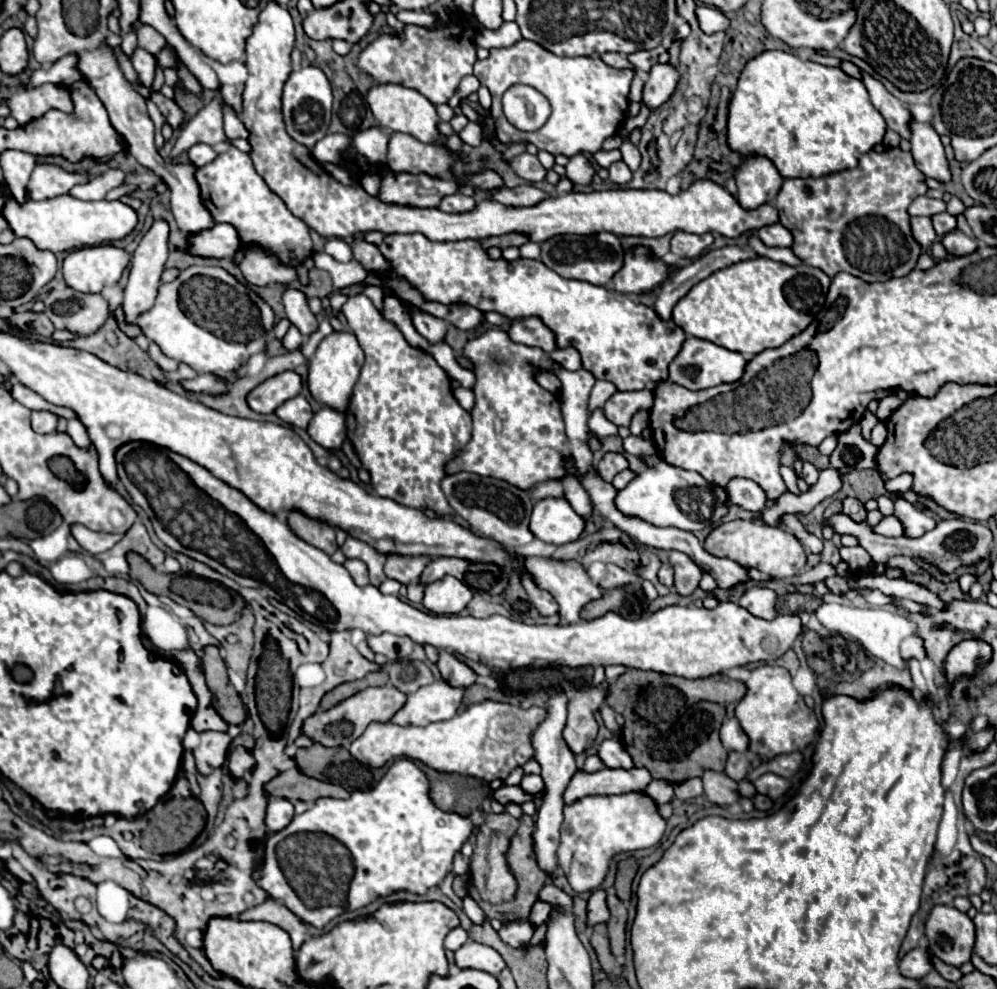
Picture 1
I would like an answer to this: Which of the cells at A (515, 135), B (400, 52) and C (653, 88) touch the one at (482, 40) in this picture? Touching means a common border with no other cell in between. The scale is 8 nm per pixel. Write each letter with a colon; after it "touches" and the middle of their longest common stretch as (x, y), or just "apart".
A: touches (506, 46)
B: touches (473, 38)
C: apart

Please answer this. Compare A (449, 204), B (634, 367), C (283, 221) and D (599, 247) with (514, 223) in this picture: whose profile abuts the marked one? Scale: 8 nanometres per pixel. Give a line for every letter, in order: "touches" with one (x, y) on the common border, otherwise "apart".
A: touches (457, 212)
B: touches (431, 239)
C: touches (277, 195)
D: touches (582, 234)

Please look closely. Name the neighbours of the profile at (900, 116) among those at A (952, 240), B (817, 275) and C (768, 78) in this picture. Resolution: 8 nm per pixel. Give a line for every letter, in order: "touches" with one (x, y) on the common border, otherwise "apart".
A: apart
B: apart
C: touches (873, 104)

